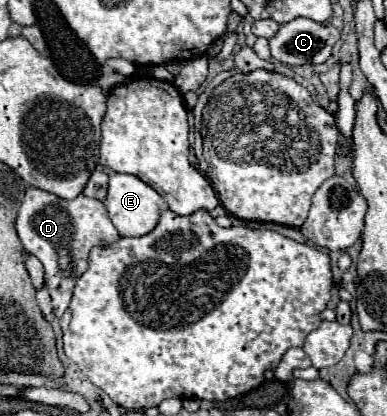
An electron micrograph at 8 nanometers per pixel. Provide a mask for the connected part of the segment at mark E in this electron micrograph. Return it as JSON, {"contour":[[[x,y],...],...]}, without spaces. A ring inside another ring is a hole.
{"contour":[[[111,173],[109,195],[105,199],[105,207],[109,211],[109,219],[113,221],[121,237],[141,237],[141,235],[151,233],[151,229],[155,229],[155,225],[159,223],[161,211],[167,209],[167,203],[153,187],[143,183],[139,177]]]}

